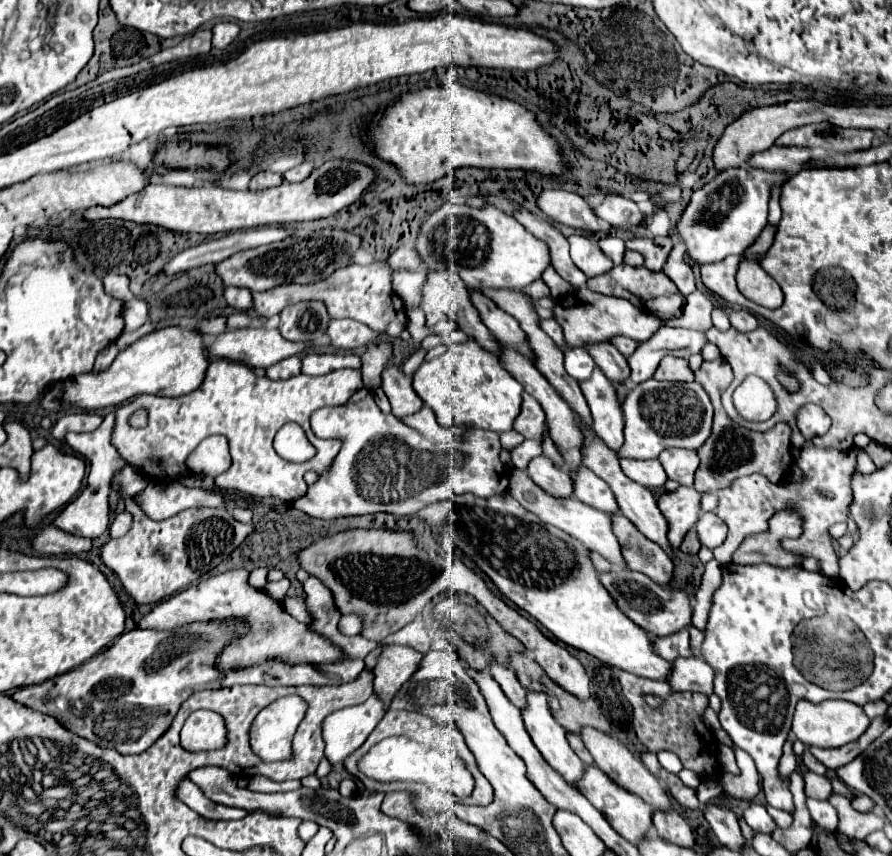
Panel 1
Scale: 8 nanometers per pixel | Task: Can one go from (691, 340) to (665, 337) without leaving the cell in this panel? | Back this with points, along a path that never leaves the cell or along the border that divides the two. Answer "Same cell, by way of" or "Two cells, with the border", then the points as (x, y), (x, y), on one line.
Same cell, by way of (678, 340)

